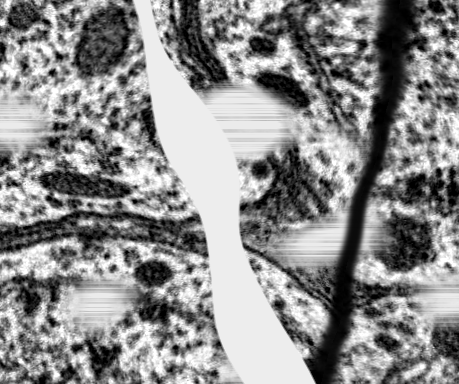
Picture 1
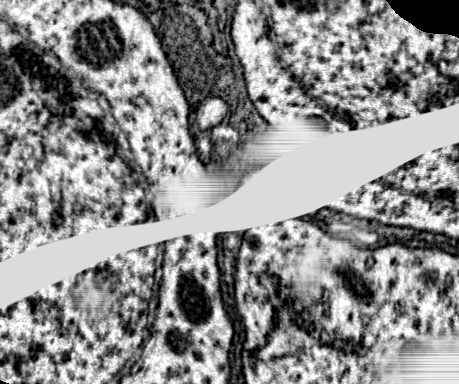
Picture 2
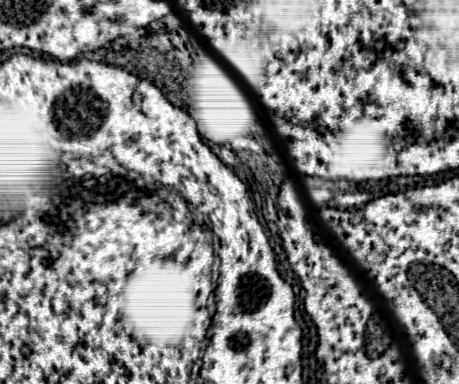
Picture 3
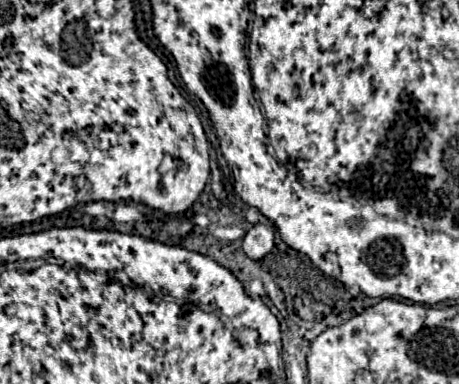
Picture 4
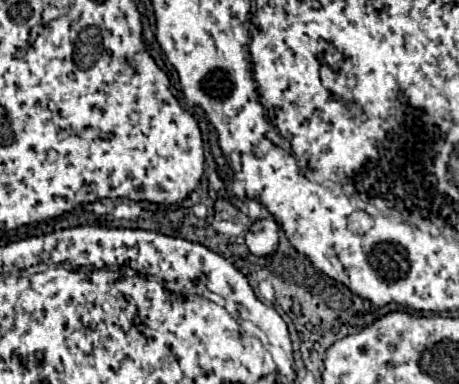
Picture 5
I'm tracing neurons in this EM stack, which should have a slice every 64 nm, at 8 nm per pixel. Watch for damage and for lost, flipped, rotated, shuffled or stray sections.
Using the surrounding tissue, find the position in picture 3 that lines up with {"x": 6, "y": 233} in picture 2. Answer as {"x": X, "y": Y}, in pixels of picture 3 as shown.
{"x": 59, "y": 320}

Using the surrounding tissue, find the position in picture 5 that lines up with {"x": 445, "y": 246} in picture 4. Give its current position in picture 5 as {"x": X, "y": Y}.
{"x": 450, "y": 247}

